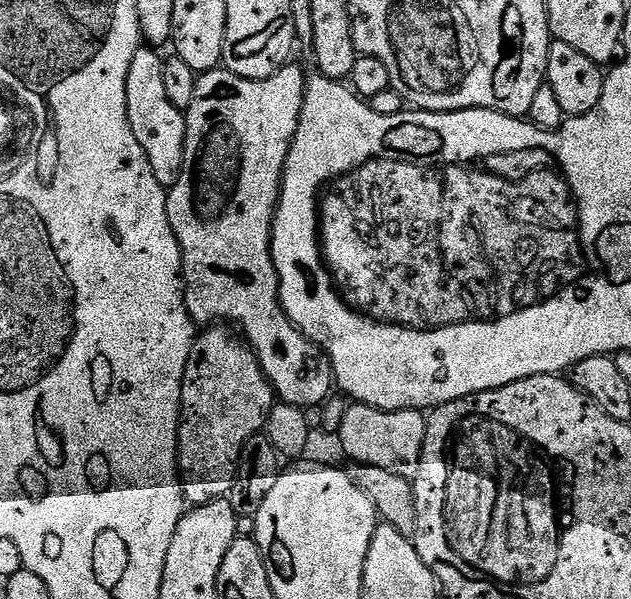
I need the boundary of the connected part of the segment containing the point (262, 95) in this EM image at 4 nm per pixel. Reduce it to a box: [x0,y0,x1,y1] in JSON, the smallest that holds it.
[167,64,334,408]

